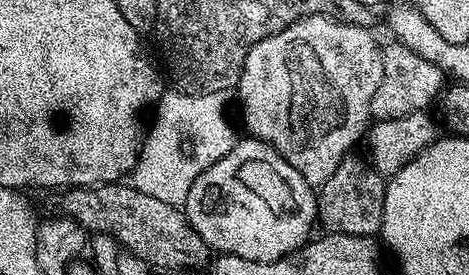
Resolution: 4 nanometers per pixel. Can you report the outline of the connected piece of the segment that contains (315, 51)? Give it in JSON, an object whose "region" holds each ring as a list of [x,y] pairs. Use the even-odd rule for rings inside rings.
{"region":[[[323,16],[304,18],[280,34],[256,42],[244,58],[244,70],[236,89],[242,120],[251,137],[270,144],[311,186],[321,186],[336,174],[340,162],[358,139],[363,139],[371,123],[370,103],[382,77],[382,48],[368,28],[348,26]]]}

